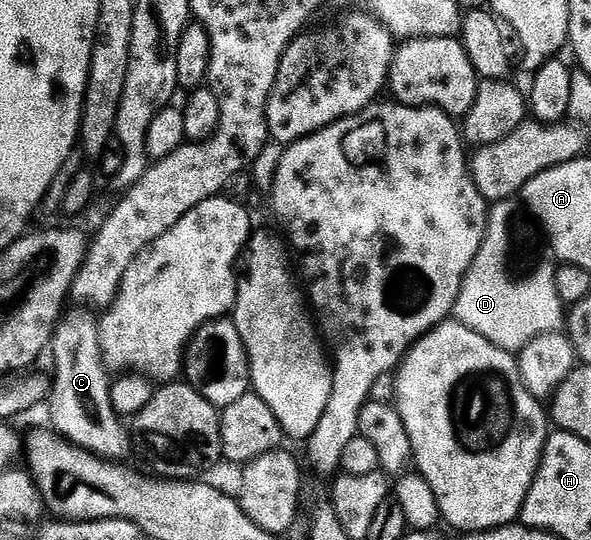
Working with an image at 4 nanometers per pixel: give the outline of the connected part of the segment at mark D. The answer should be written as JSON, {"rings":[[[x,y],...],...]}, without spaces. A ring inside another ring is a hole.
{"rings":[[[503,203],[490,206],[487,218],[487,234],[478,255],[473,259],[463,280],[461,291],[455,300],[454,320],[477,331],[489,343],[518,354],[539,335],[556,332],[564,324],[565,306],[557,295],[554,276],[547,271],[532,272],[525,283],[511,285],[503,277],[503,221],[511,221],[513,213]]]}

